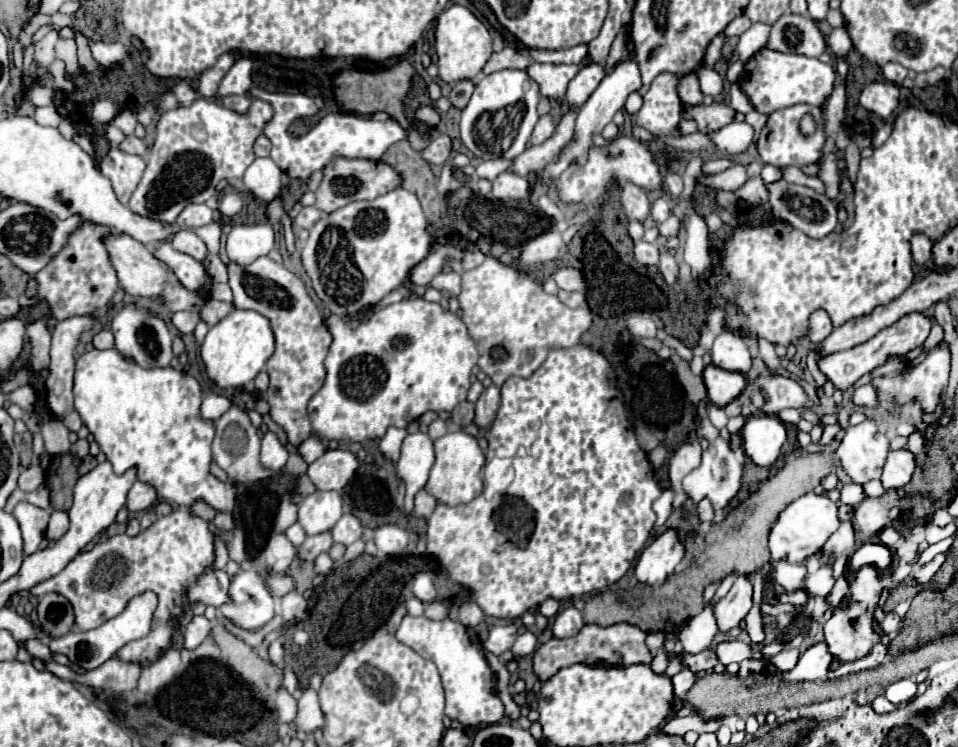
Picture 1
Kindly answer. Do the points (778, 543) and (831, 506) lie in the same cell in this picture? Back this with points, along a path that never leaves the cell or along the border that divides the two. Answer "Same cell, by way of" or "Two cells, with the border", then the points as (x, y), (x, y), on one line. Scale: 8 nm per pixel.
Same cell, by way of (785, 546)

